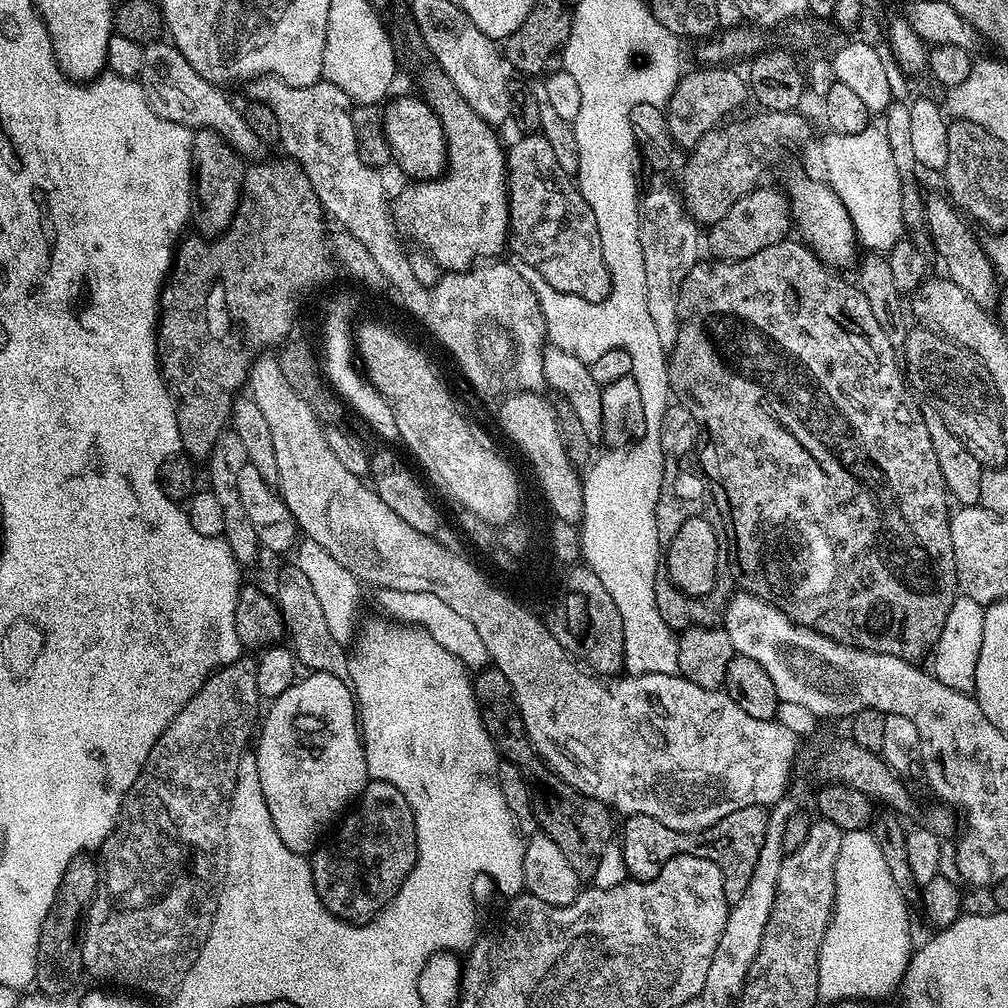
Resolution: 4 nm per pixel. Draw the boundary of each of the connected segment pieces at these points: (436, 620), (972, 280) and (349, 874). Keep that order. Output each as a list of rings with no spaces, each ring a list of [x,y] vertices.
[[[383,589],[379,593],[380,604],[384,607],[384,612],[388,616],[393,616],[393,621],[399,622],[404,626],[415,626],[429,632],[450,654],[454,654],[462,661],[465,668],[469,670],[483,670],[489,667],[488,651],[482,637],[478,635],[478,630],[474,622],[462,618],[462,614],[457,614],[455,610],[450,610],[442,598],[434,594],[422,594],[421,592],[399,592],[398,590]]]
[[[928,194],[925,197],[924,216],[925,227],[930,232],[937,254],[942,258],[947,279],[961,287],[978,305],[993,309],[1000,292],[998,277],[989,262],[985,247],[979,244],[975,234],[962,220],[963,215],[945,195]]]
[[[369,779],[364,791],[358,797],[358,803],[343,817],[343,820],[344,825],[341,826],[340,833],[333,838],[332,844],[325,843],[311,853],[314,886],[320,901],[341,920],[367,922],[396,897],[402,882],[416,865],[414,814],[402,790],[398,790],[398,786],[390,786],[390,782]]]

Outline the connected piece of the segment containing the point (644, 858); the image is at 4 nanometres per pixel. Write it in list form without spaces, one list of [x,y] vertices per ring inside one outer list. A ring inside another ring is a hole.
[[[759,804],[746,806],[746,810],[734,810],[734,814],[726,814],[726,818],[701,832],[679,832],[662,826],[662,822],[654,818],[629,816],[623,821],[624,837],[618,840],[618,847],[624,856],[628,876],[633,880],[643,881],[658,875],[661,864],[672,856],[697,856],[714,862],[714,866],[722,870],[725,892],[739,893],[746,890],[746,882],[750,882],[750,874],[754,874],[754,862],[758,862],[758,852],[762,850],[768,814],[769,809]]]

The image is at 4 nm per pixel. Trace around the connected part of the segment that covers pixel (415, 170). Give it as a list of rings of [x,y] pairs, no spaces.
[[[419,95],[400,96],[397,100],[391,100],[383,105],[382,111],[384,133],[386,142],[390,142],[392,164],[400,167],[408,175],[409,181],[437,180],[448,167],[448,147],[442,122],[434,114],[432,107]]]

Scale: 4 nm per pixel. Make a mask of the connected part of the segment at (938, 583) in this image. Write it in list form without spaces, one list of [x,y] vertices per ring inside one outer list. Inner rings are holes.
[[[792,239],[774,242],[774,246],[766,246],[766,250],[750,254],[750,258],[729,261],[713,259],[712,264],[698,262],[693,266],[682,282],[678,298],[680,325],[677,342],[668,356],[668,381],[673,393],[684,392],[683,403],[691,407],[702,429],[698,464],[719,493],[716,509],[720,512],[723,535],[726,537],[726,568],[731,579],[734,581],[740,572],[752,572],[756,540],[772,536],[772,544],[780,544],[780,540],[776,540],[776,532],[800,532],[800,536],[804,536],[804,548],[812,548],[812,552],[808,552],[808,560],[812,560],[812,564],[808,564],[808,576],[816,576],[816,584],[824,584],[824,592],[820,592],[820,588],[804,592],[804,588],[808,588],[808,584],[804,584],[804,560],[800,560],[800,568],[796,568],[796,564],[788,564],[788,592],[792,592],[792,596],[804,596],[804,604],[824,604],[824,608],[796,608],[790,619],[806,628],[815,628],[824,636],[834,634],[834,640],[839,644],[916,662],[924,651],[925,655],[935,645],[946,622],[946,614],[950,614],[950,606],[954,606],[958,595],[954,546],[950,542],[948,525],[950,495],[939,469],[936,444],[920,413],[921,405],[906,383],[898,350],[890,346],[890,338],[886,338],[882,326],[878,326],[878,318],[874,318],[874,310],[870,310],[866,294],[862,294],[855,283],[848,281],[847,284],[842,277],[835,276],[832,273],[835,271],[829,270],[807,244]],[[832,548],[852,552],[852,568],[844,568],[844,576],[840,576],[840,580],[836,580],[836,568],[828,568],[828,564],[832,564],[828,556],[836,556]]]

